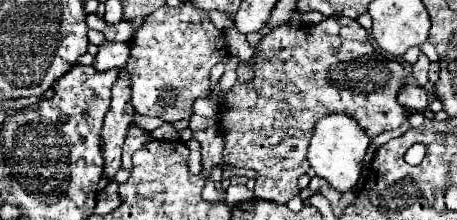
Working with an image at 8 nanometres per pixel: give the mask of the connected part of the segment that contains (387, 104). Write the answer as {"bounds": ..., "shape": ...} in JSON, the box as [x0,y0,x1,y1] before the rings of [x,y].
{"bounds":[218,16,408,204],"shape":[[[328,16],[320,24],[284,24],[272,30],[258,44],[256,78],[250,84],[234,84],[232,92],[226,94],[226,100],[220,104],[218,126],[226,142],[224,164],[256,170],[256,198],[286,204],[300,192],[298,178],[310,168],[306,162],[306,150],[316,122],[328,114],[346,114],[358,120],[370,140],[374,140],[378,134],[398,128],[408,118],[408,110],[398,104],[398,92],[406,86],[406,78],[408,72],[404,62],[378,56],[368,32],[356,20],[344,16]]]}

